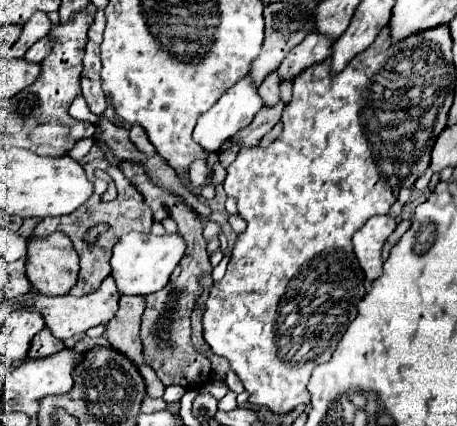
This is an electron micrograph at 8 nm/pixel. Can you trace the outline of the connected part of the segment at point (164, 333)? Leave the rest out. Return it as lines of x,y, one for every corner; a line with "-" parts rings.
132,160
120,162
120,170
126,174
126,178
136,186
136,190
144,196
146,204
154,212
154,220
164,220
166,216
174,218
178,224
180,234
188,242
186,256
180,260
182,274
176,280
170,280
160,292
154,292
152,296
146,296
146,310
142,316
142,328
140,328
140,340
142,340
142,354
146,364
156,372
156,376
164,382
166,386
170,384
180,384
186,390
200,388
212,378
212,366
206,356
196,354
190,342
190,314
192,308
198,300
198,294
202,292
200,288
200,276
204,272
212,274
212,264
206,254
206,242
202,238
202,228
204,222
192,208
188,208
178,196
168,192
166,188
160,188
158,184
152,184
152,178
144,172
142,164
132,164

